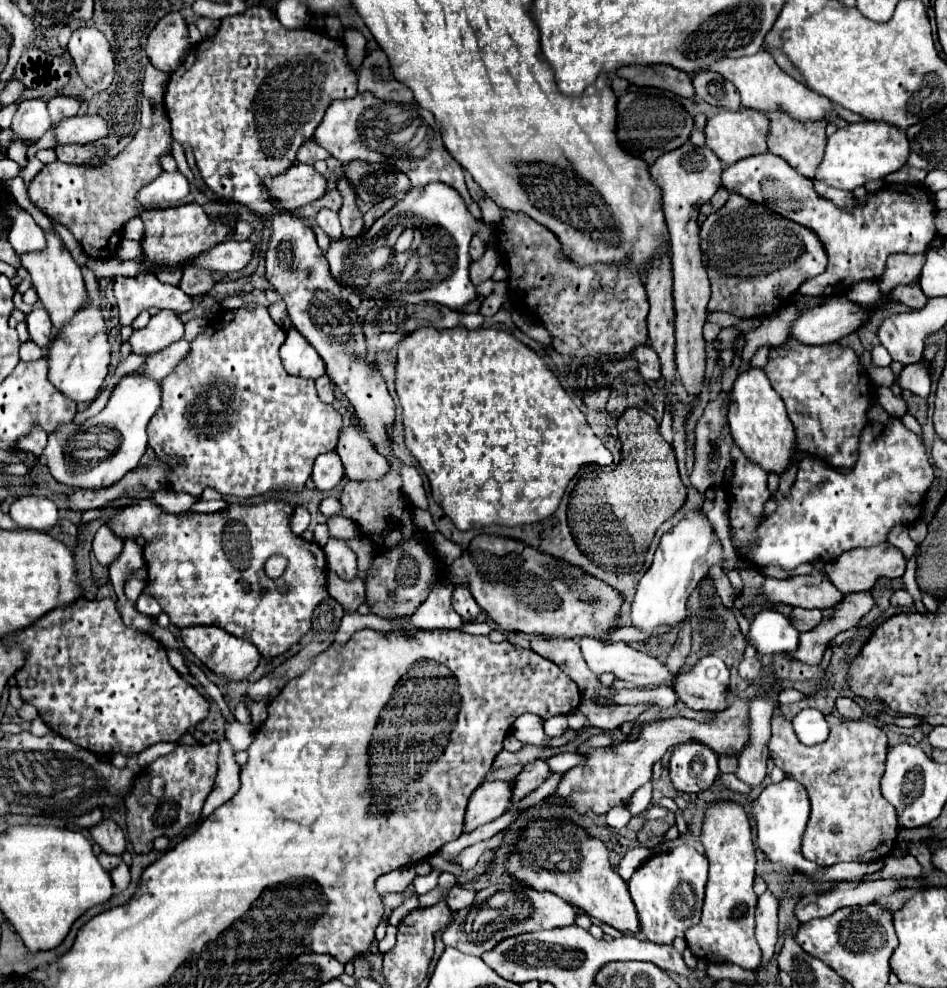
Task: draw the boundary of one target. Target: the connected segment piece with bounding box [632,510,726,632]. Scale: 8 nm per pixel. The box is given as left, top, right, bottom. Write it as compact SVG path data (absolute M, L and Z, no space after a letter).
M702 510L688 512L674 528L670 528L654 554L654 562L638 584L638 592L632 602L632 624L638 630L652 632L654 628L668 624L676 626L686 620L686 602L694 588L702 582L712 566L726 568L726 554L722 542L714 532L712 522Z

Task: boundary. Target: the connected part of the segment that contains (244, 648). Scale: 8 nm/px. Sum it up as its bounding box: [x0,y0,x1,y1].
[182,626,260,682]

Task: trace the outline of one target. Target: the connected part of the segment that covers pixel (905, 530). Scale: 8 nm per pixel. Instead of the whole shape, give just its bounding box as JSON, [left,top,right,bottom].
[887,526,917,560]

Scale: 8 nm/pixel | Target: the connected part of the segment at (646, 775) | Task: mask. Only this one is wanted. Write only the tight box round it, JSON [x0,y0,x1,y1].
[548,698,750,814]

